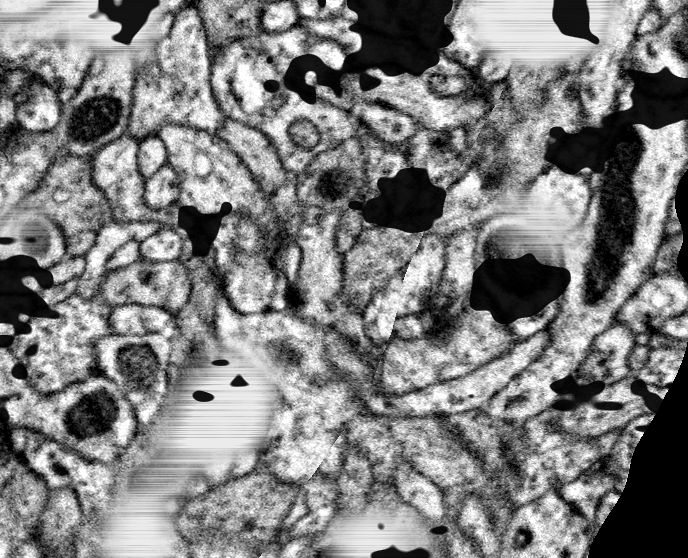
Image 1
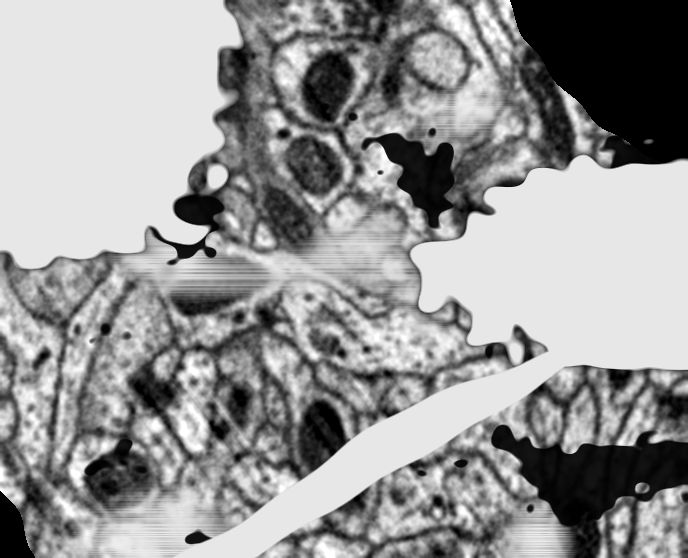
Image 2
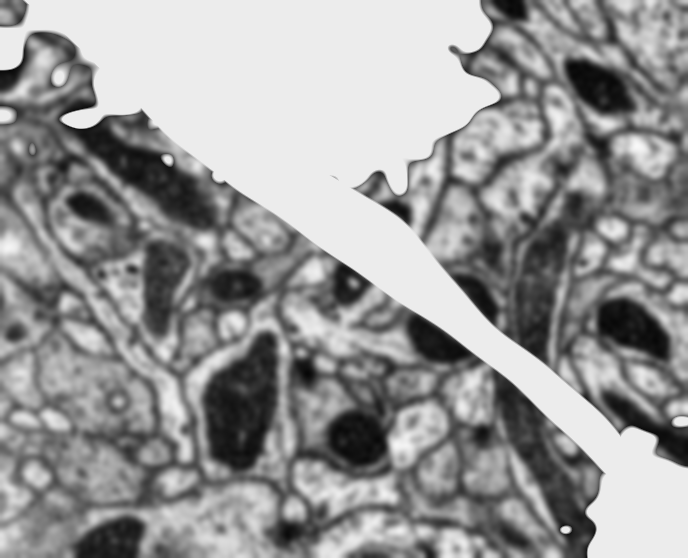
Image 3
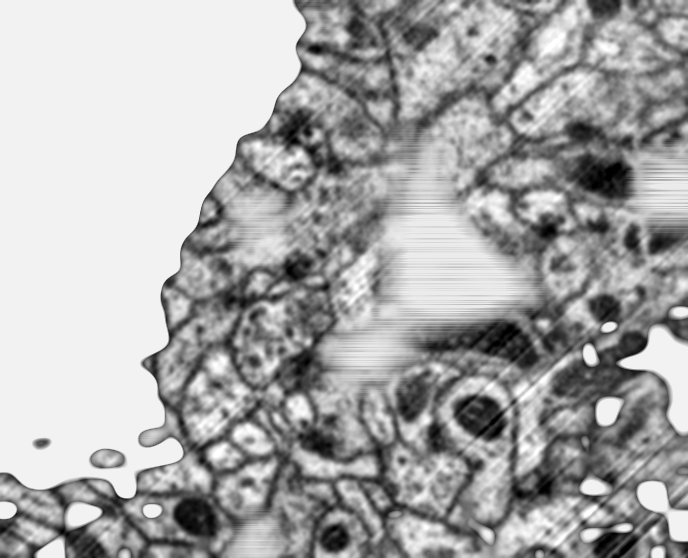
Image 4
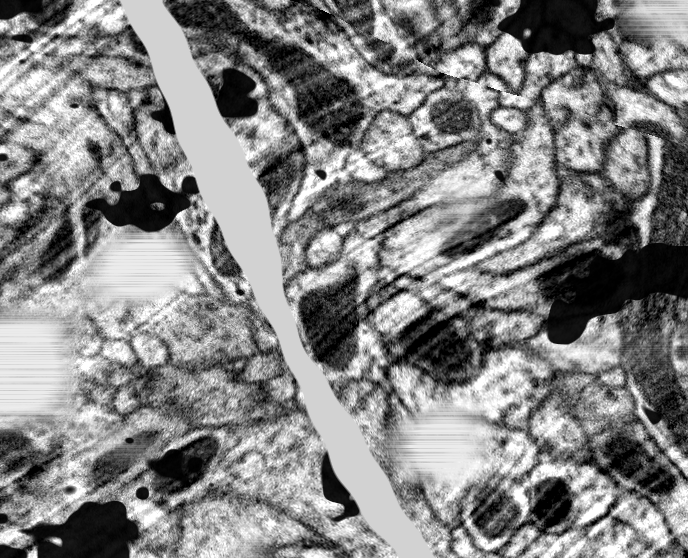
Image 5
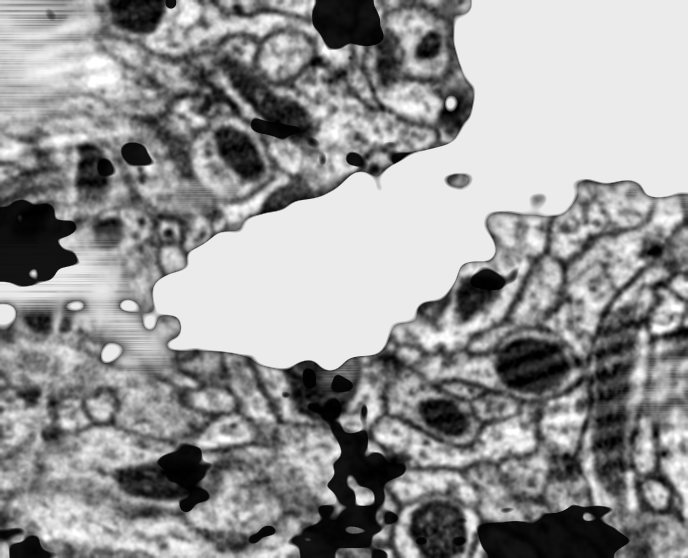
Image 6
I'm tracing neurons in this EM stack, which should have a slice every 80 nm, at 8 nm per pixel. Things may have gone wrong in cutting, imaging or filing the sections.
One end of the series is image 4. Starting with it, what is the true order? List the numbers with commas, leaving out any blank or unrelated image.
4, 1, 2, 6, 3, 5

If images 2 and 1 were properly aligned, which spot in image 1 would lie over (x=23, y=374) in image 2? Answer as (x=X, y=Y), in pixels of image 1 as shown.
(x=539, y=407)

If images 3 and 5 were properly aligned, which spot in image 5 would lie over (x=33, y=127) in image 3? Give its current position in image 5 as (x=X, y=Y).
(x=105, y=57)

